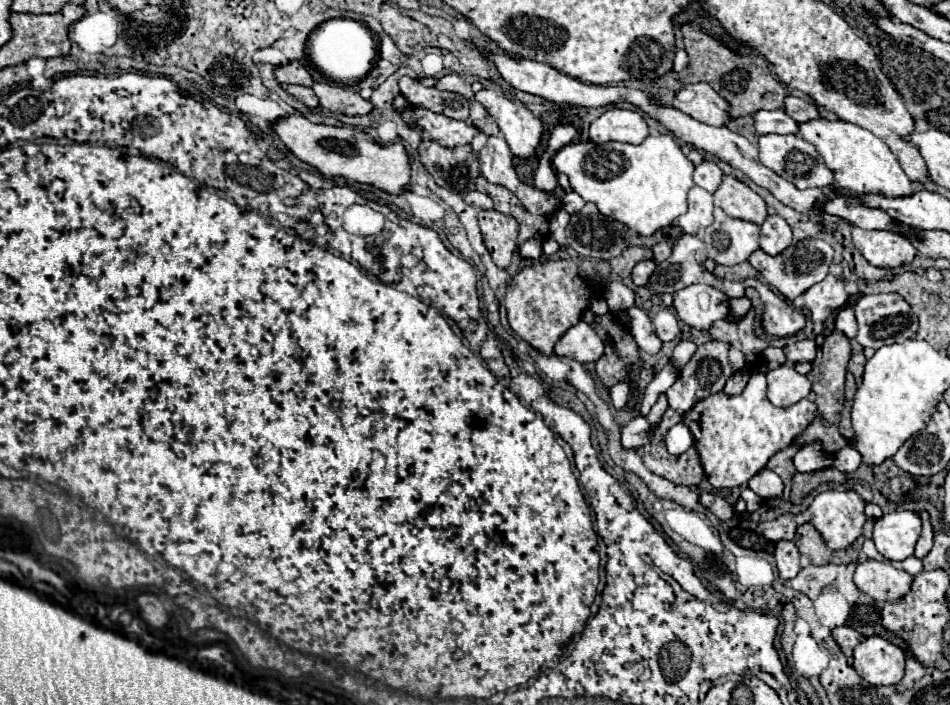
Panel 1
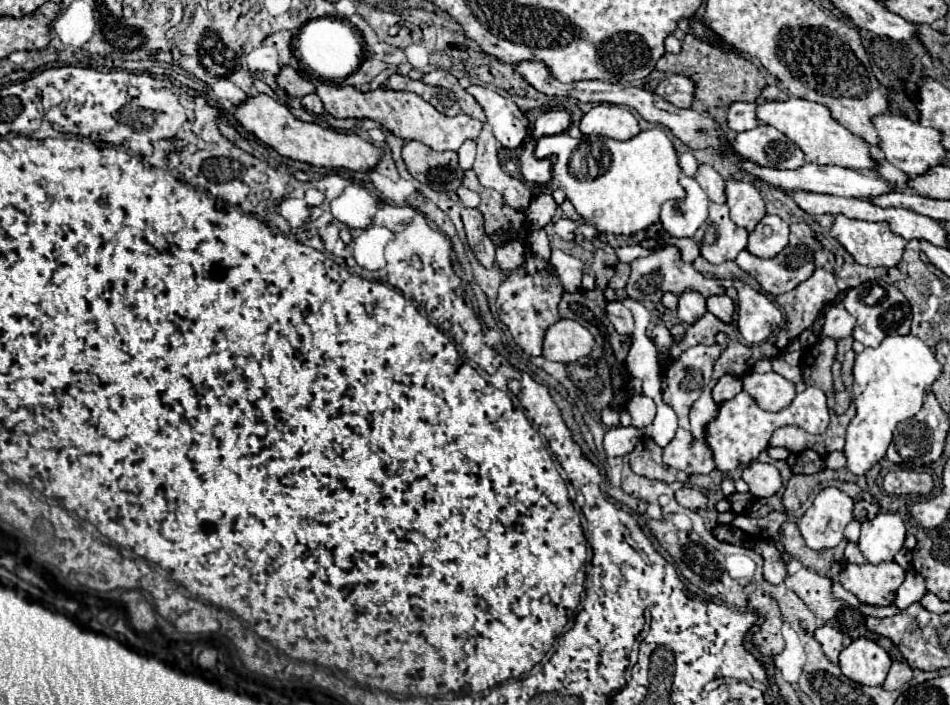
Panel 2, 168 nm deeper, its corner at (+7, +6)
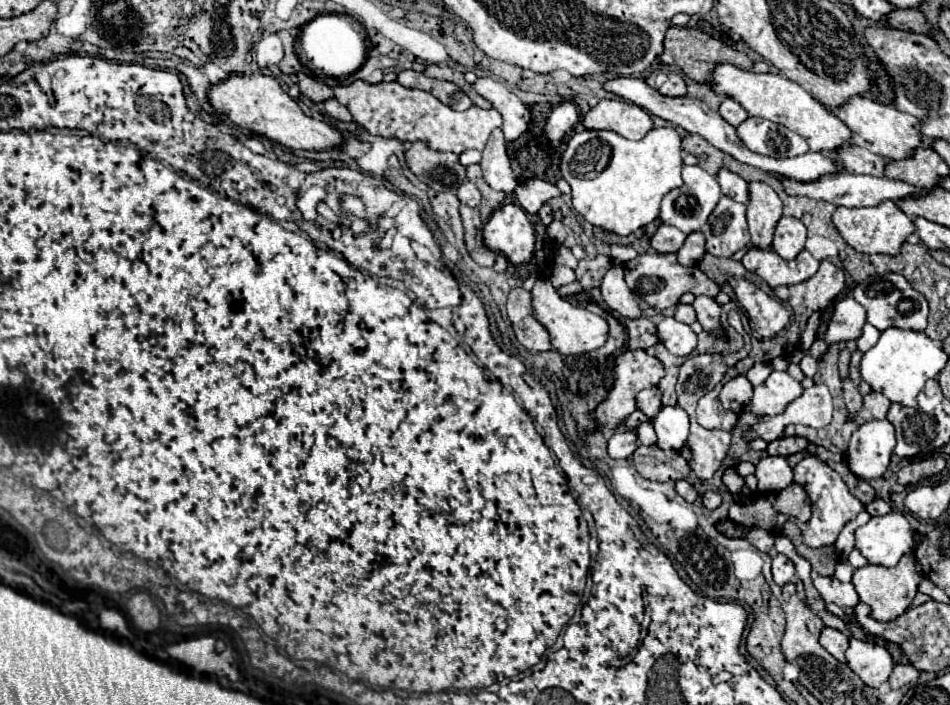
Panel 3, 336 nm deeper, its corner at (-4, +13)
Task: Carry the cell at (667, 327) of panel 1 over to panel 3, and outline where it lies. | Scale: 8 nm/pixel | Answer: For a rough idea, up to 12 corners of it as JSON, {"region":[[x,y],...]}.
{"region":[[674,317],[662,319],[658,339],[678,357],[696,347],[696,333]]}

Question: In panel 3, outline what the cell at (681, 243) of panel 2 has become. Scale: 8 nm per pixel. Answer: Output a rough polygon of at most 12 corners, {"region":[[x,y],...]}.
{"region":[[690,233],[676,253],[682,265],[698,265],[706,253],[706,237]]}

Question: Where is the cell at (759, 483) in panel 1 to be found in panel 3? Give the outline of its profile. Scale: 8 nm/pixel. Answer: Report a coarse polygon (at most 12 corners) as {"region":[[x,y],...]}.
{"region":[[786,457],[756,465],[760,493],[780,493],[794,481]]}

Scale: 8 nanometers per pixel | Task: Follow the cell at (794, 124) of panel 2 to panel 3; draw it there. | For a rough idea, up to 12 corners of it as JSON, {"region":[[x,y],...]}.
{"region":[[730,63],[712,89],[800,133],[810,151],[850,145],[850,127],[784,75]]}

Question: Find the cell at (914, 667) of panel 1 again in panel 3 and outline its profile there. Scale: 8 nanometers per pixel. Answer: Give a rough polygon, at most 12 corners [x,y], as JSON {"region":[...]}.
{"region":[[896,663],[888,683],[892,689],[916,681],[920,671],[910,663]]}

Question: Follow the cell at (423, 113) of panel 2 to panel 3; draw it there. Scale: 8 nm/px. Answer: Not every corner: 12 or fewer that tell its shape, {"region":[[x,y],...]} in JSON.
{"region":[[354,81],[334,97],[372,135],[482,151],[496,109],[432,93]]}

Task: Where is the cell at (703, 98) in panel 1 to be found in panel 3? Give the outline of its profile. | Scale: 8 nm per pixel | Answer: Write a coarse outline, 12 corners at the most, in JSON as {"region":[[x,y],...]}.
{"region":[[668,73],[668,81],[656,87],[662,95],[686,95],[686,83],[680,75]]}

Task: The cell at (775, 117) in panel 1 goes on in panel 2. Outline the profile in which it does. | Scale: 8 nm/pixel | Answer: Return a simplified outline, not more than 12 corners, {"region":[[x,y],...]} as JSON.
{"region":[[733,102],[727,124],[733,132],[757,126],[753,102]]}

